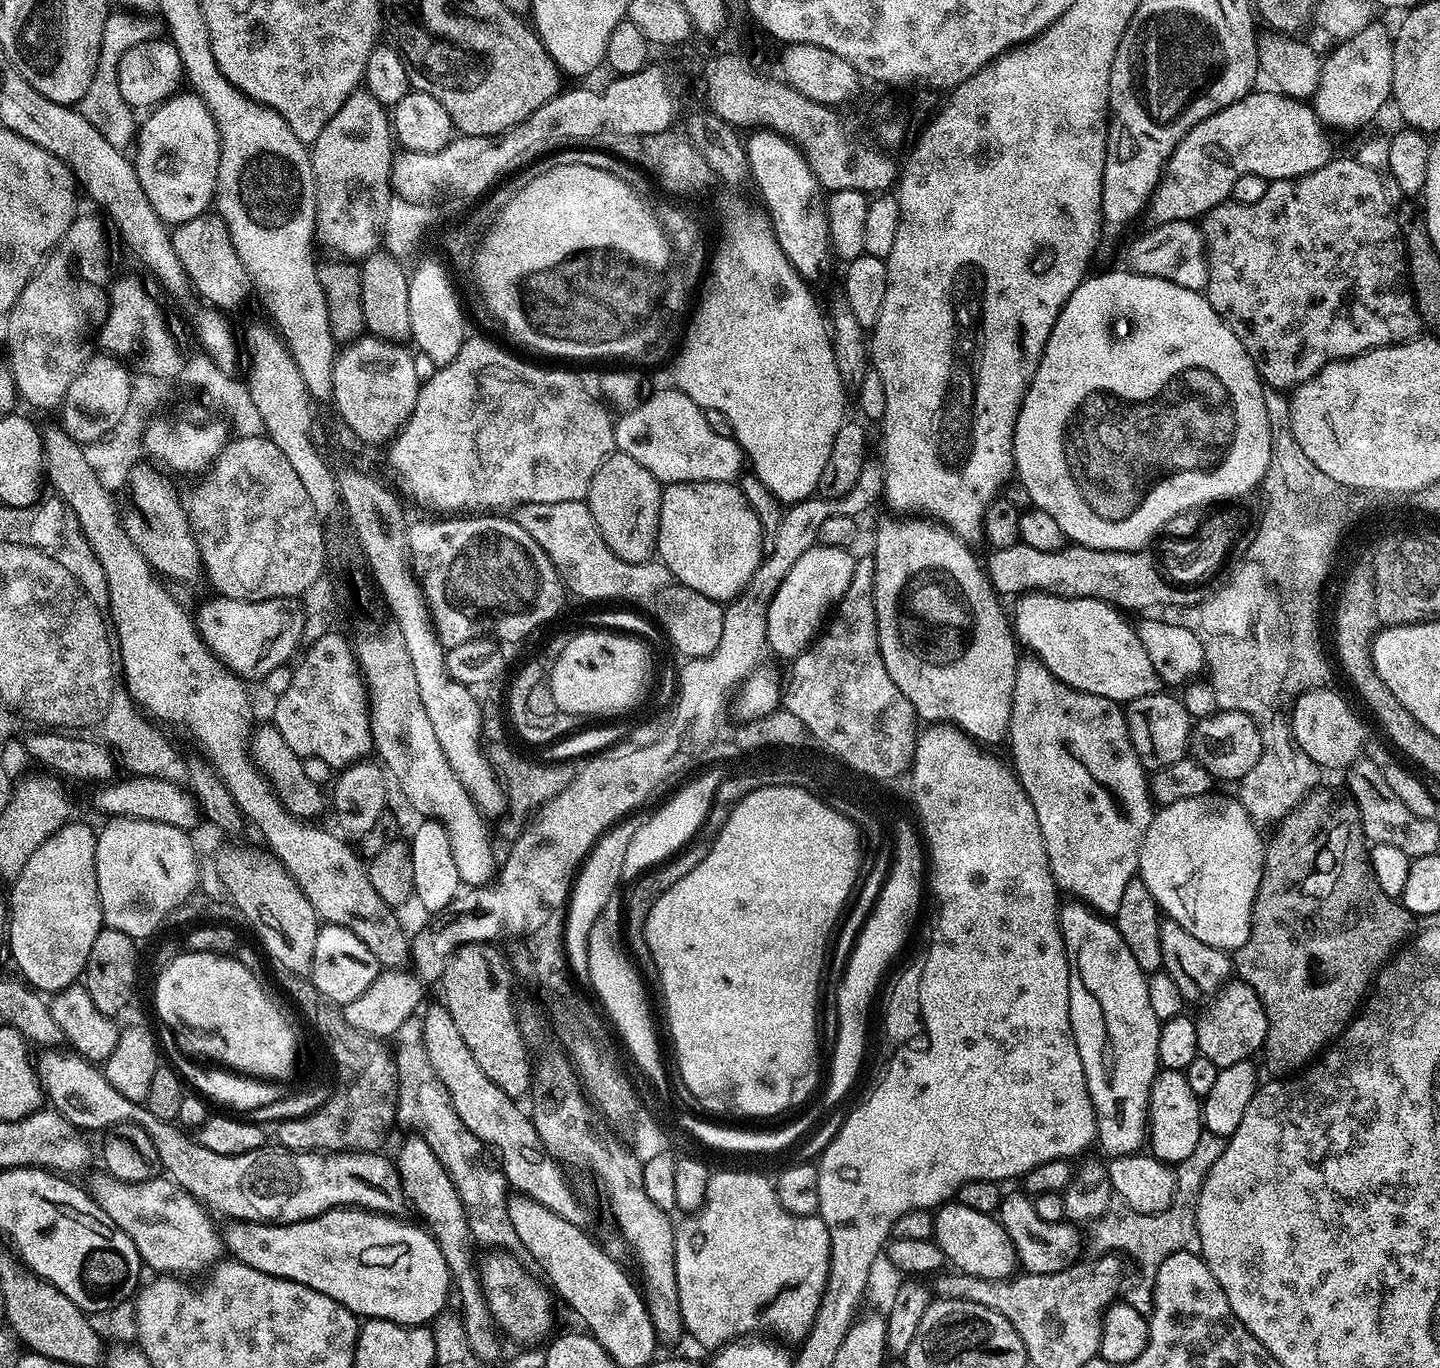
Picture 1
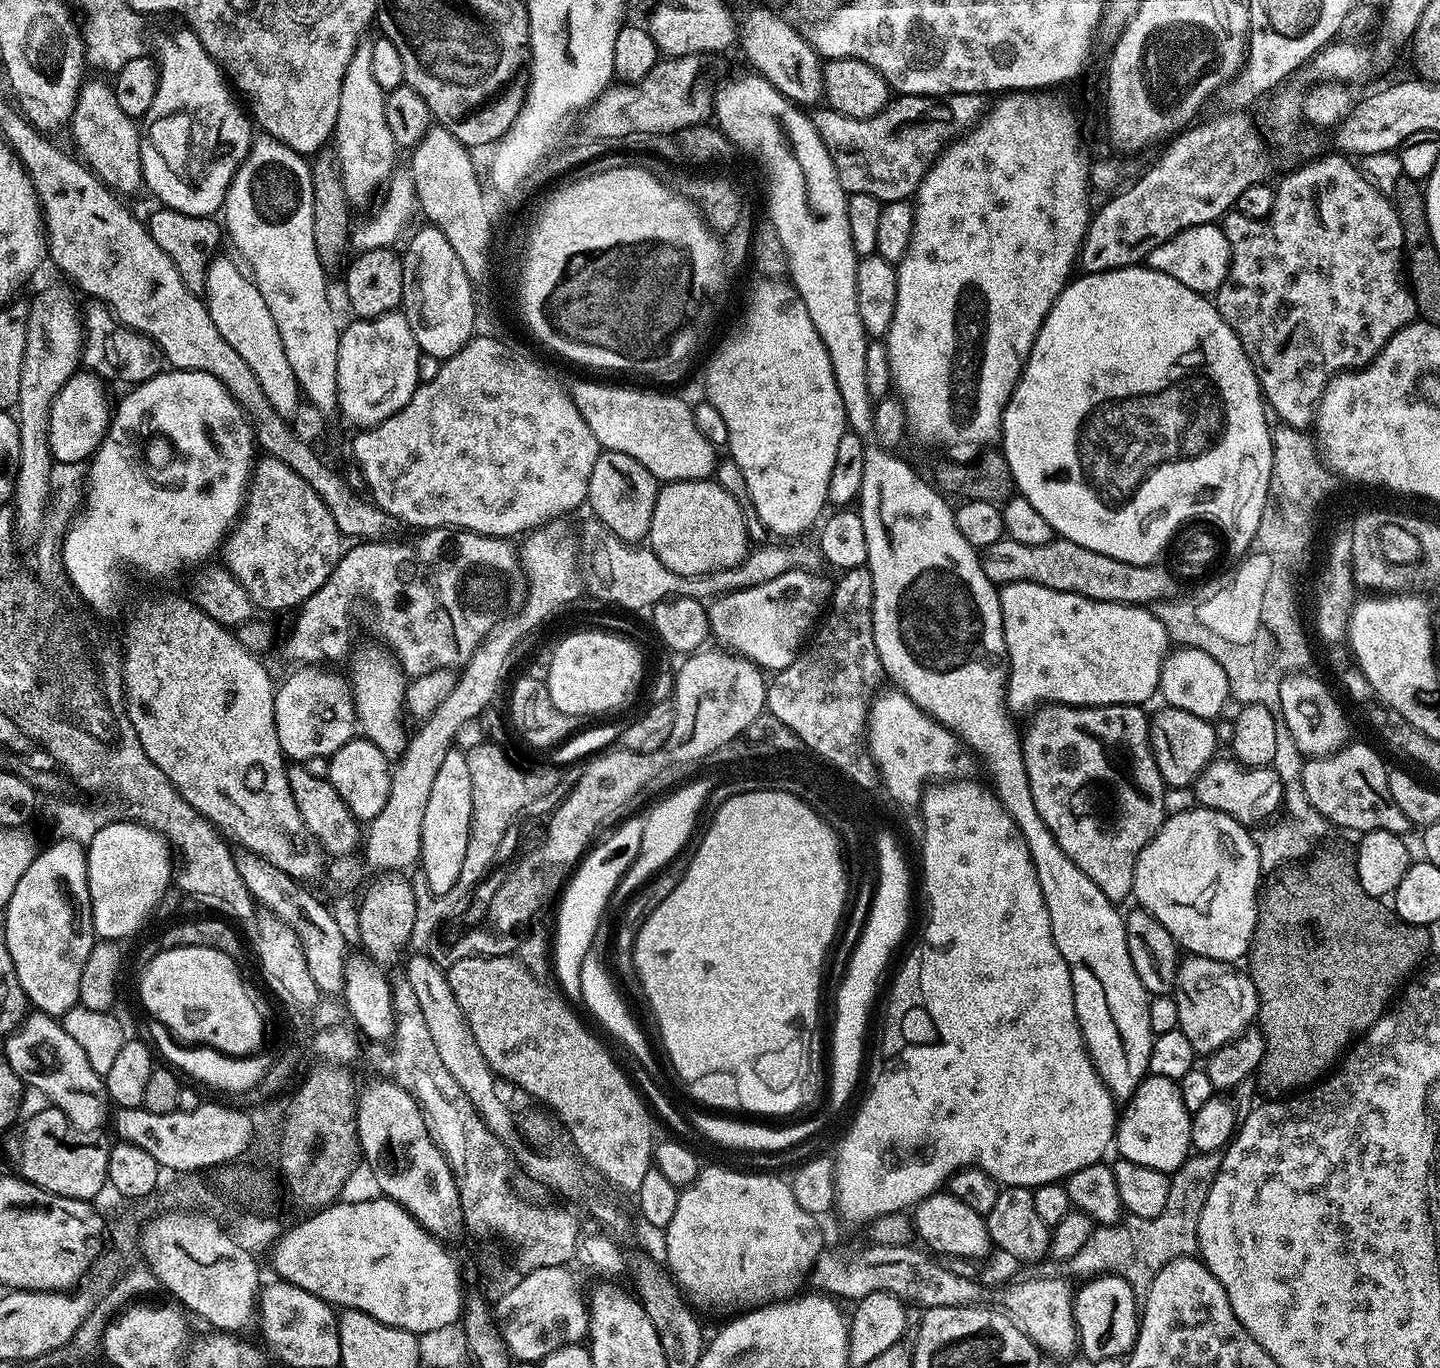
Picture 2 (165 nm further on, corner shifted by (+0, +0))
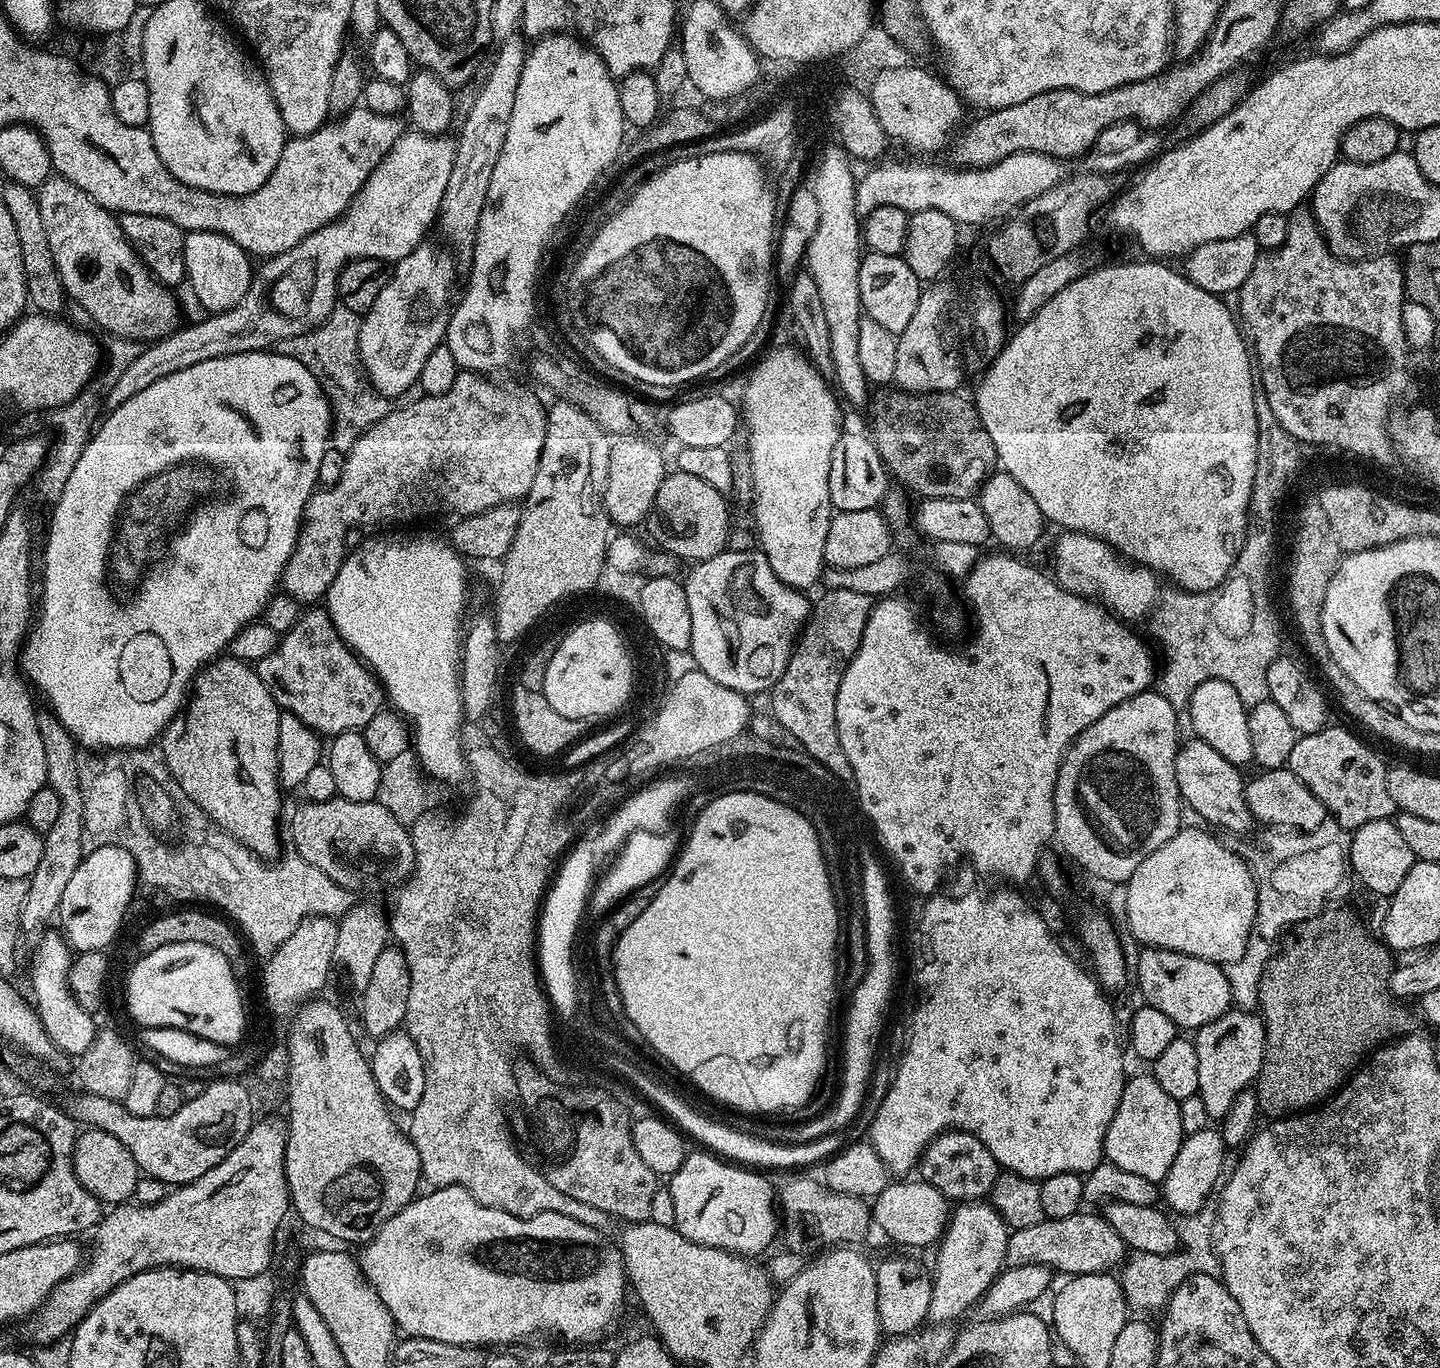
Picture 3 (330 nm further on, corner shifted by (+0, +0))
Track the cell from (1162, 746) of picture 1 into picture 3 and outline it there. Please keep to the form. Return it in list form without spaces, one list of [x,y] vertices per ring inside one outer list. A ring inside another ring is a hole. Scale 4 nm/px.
[[[1195,738],[1181,743],[1176,749],[1176,761],[1174,762],[1174,774],[1178,778],[1178,790],[1180,799],[1188,804],[1205,820],[1205,825],[1213,829],[1225,828],[1229,834],[1248,834],[1254,827],[1254,821],[1250,810],[1246,806],[1244,797],[1245,777],[1240,777],[1241,769],[1237,765],[1226,762],[1214,746],[1206,746],[1206,742]]]

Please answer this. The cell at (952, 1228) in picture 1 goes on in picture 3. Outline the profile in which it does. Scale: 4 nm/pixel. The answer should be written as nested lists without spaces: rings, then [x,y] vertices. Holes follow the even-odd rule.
[[[900,1178],[890,1182],[871,1201],[872,1218],[875,1227],[881,1228],[896,1244],[905,1244],[908,1248],[924,1248],[927,1244],[935,1245],[948,1227],[950,1215],[949,1201],[934,1186],[919,1178]]]

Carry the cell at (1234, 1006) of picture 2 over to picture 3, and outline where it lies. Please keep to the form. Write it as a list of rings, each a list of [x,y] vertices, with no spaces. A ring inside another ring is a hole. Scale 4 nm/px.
[[[1229,1010],[1206,1026],[1195,1029],[1198,1050],[1198,1095],[1206,1106],[1209,1121],[1223,1121],[1234,1106],[1234,1098],[1245,1091],[1264,1065],[1264,1022],[1255,1011]]]

